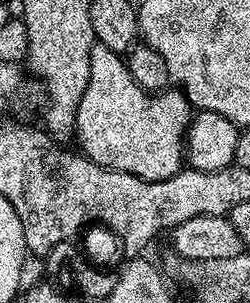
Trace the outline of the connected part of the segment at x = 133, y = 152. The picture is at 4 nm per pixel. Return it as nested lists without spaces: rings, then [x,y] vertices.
[[[93,45],[90,80],[76,113],[75,141],[80,141],[79,149],[94,164],[133,174],[147,182],[166,180],[186,162],[186,135],[194,110],[185,94],[179,94],[175,88],[153,94],[143,90],[130,76],[128,63],[121,55],[105,46]]]

